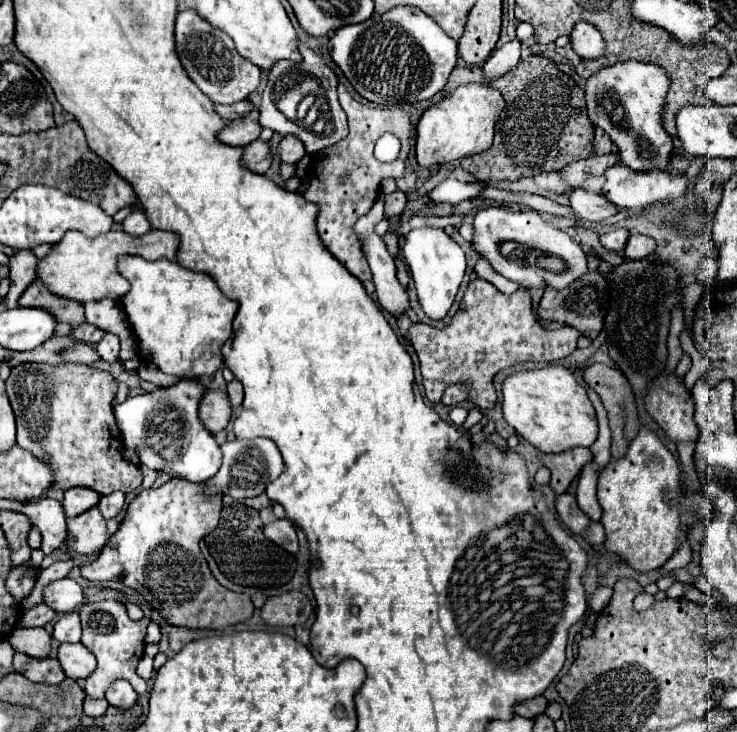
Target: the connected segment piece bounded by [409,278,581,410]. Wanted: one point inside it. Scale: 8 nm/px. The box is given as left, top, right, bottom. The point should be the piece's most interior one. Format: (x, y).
(492, 331)

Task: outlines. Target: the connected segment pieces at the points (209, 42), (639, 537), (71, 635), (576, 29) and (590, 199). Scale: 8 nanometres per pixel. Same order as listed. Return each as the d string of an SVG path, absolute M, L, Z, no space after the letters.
M183 10L177 16L175 24L175 42L177 54L189 74L189 78L207 94L215 104L235 104L247 100L247 96L259 86L261 70L255 64L249 64L237 50L231 38L215 30L205 18L201 18L195 10Z
M641 428L621 460L611 460L599 476L597 498L603 508L605 550L617 554L637 572L651 572L665 564L679 546L681 520L677 506L663 500L665 490L677 490L679 466L671 452L649 430Z
M77 612L61 614L61 618L59 618L57 624L55 624L53 638L57 638L59 642L79 642L79 638L81 638L79 614L77 614Z
M577 22L569 34L573 50L581 58L599 58L605 52L605 42L601 34L589 22Z
M575 188L571 192L571 208L579 218L591 220L591 222L605 220L619 212L619 208L613 206L613 202L609 202L603 194L587 192L583 188Z

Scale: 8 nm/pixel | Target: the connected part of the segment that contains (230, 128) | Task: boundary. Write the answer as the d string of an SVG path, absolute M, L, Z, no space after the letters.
M253 110L245 118L229 122L227 128L221 130L219 138L221 138L221 142L225 142L229 146L247 146L249 142L259 138L261 130L263 128L259 124L259 114L257 114L257 110Z

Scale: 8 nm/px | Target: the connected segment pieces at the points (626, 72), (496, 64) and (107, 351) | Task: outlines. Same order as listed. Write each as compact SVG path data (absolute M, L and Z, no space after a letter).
M637 60L607 66L585 82L585 102L591 124L609 134L619 148L621 162L631 170L667 170L673 140L663 128L661 114L669 86L665 68Z
M511 40L501 48L497 48L483 66L483 74L487 76L487 80L495 80L503 76L507 70L511 70L519 62L519 54L521 54L519 40Z
M105 334L103 340L95 346L97 354L105 362L117 362L119 360L119 338L115 334Z

